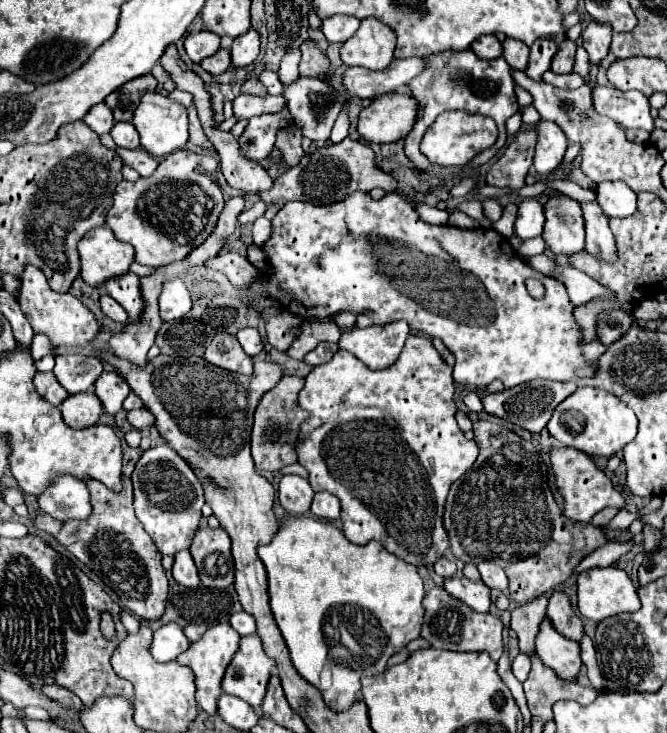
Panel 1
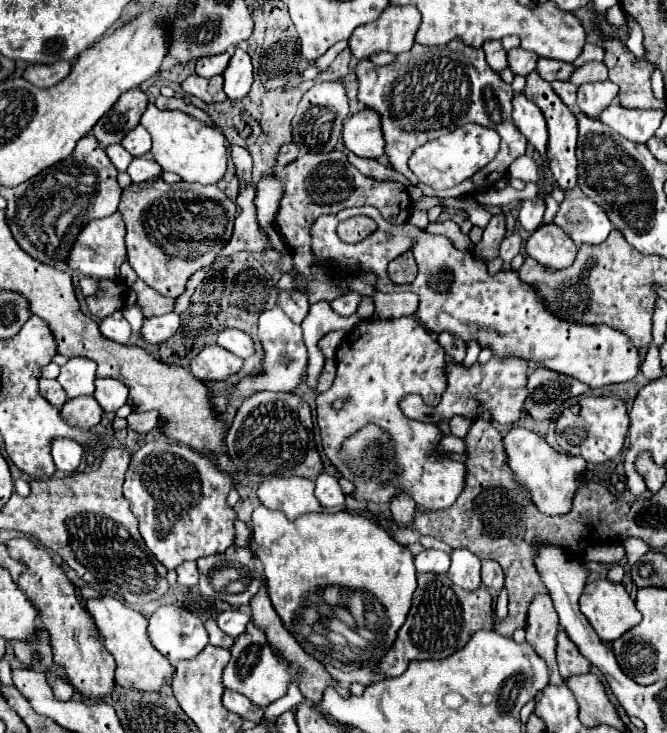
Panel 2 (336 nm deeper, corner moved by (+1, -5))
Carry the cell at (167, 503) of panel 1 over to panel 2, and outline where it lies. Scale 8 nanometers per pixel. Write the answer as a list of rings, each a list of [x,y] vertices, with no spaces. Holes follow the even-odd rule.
[[[151,441],[131,455],[123,495],[139,519],[149,551],[167,569],[175,569],[187,559],[223,553],[233,545],[235,513],[225,503],[229,489],[229,477],[203,455],[171,441]]]

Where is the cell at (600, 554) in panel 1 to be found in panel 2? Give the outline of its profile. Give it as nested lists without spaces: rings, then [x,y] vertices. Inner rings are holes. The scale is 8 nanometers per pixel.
[[[537,595],[529,607],[529,621],[527,621],[527,643],[533,645],[535,653],[547,663],[549,667],[549,685],[563,685],[563,677],[559,675],[557,661],[555,661],[555,637],[559,629],[559,617],[549,597]]]

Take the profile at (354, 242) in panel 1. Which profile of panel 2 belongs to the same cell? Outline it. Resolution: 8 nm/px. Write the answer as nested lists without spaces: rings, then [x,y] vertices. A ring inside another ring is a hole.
[[[353,207],[335,215],[321,215],[311,227],[311,253],[323,261],[335,277],[347,279],[363,273],[375,273],[375,291],[381,293],[401,291],[401,287],[389,281],[387,263],[407,251],[415,255],[419,267],[417,279],[409,283],[409,289],[419,295],[419,305],[431,305],[431,313],[419,313],[421,309],[417,307],[417,319],[429,331],[447,331],[465,343],[475,339],[481,349],[489,347],[497,357],[525,359],[529,363],[529,371],[539,367],[551,369],[583,381],[591,389],[623,383],[637,375],[639,353],[623,333],[617,333],[607,325],[573,323],[557,317],[545,307],[541,293],[519,279],[517,271],[501,269],[497,275],[489,275],[485,261],[475,259],[473,251],[459,251],[451,239],[443,235],[431,235],[411,223],[391,225],[381,217],[379,209],[373,207]],[[353,215],[369,215],[377,221],[377,231],[355,245],[347,245],[337,237],[335,229],[343,219]],[[431,279],[447,285],[447,291],[433,291],[429,283]]]

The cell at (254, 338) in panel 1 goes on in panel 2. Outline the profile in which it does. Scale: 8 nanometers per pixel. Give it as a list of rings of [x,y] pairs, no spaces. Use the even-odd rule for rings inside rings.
[[[225,329],[225,331],[217,337],[217,345],[225,347],[227,351],[235,353],[235,355],[241,357],[241,359],[247,359],[247,357],[251,357],[251,355],[255,353],[253,339],[251,339],[247,333],[239,331],[239,329]]]

